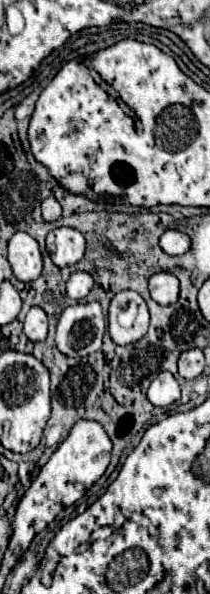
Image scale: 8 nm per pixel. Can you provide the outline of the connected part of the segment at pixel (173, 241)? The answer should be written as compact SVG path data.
M166 230L160 236L160 246L166 254L180 256L190 248L190 238L188 238L188 234L184 234L180 230Z

